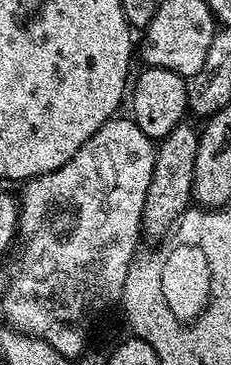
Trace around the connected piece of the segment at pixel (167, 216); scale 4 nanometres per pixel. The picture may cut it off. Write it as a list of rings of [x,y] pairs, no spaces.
[[[182,121],[167,137],[156,144],[155,169],[151,169],[151,185],[147,185],[147,201],[143,201],[141,229],[153,241],[160,241],[173,230],[184,211],[190,210],[195,177],[195,153],[201,140],[198,128]]]

